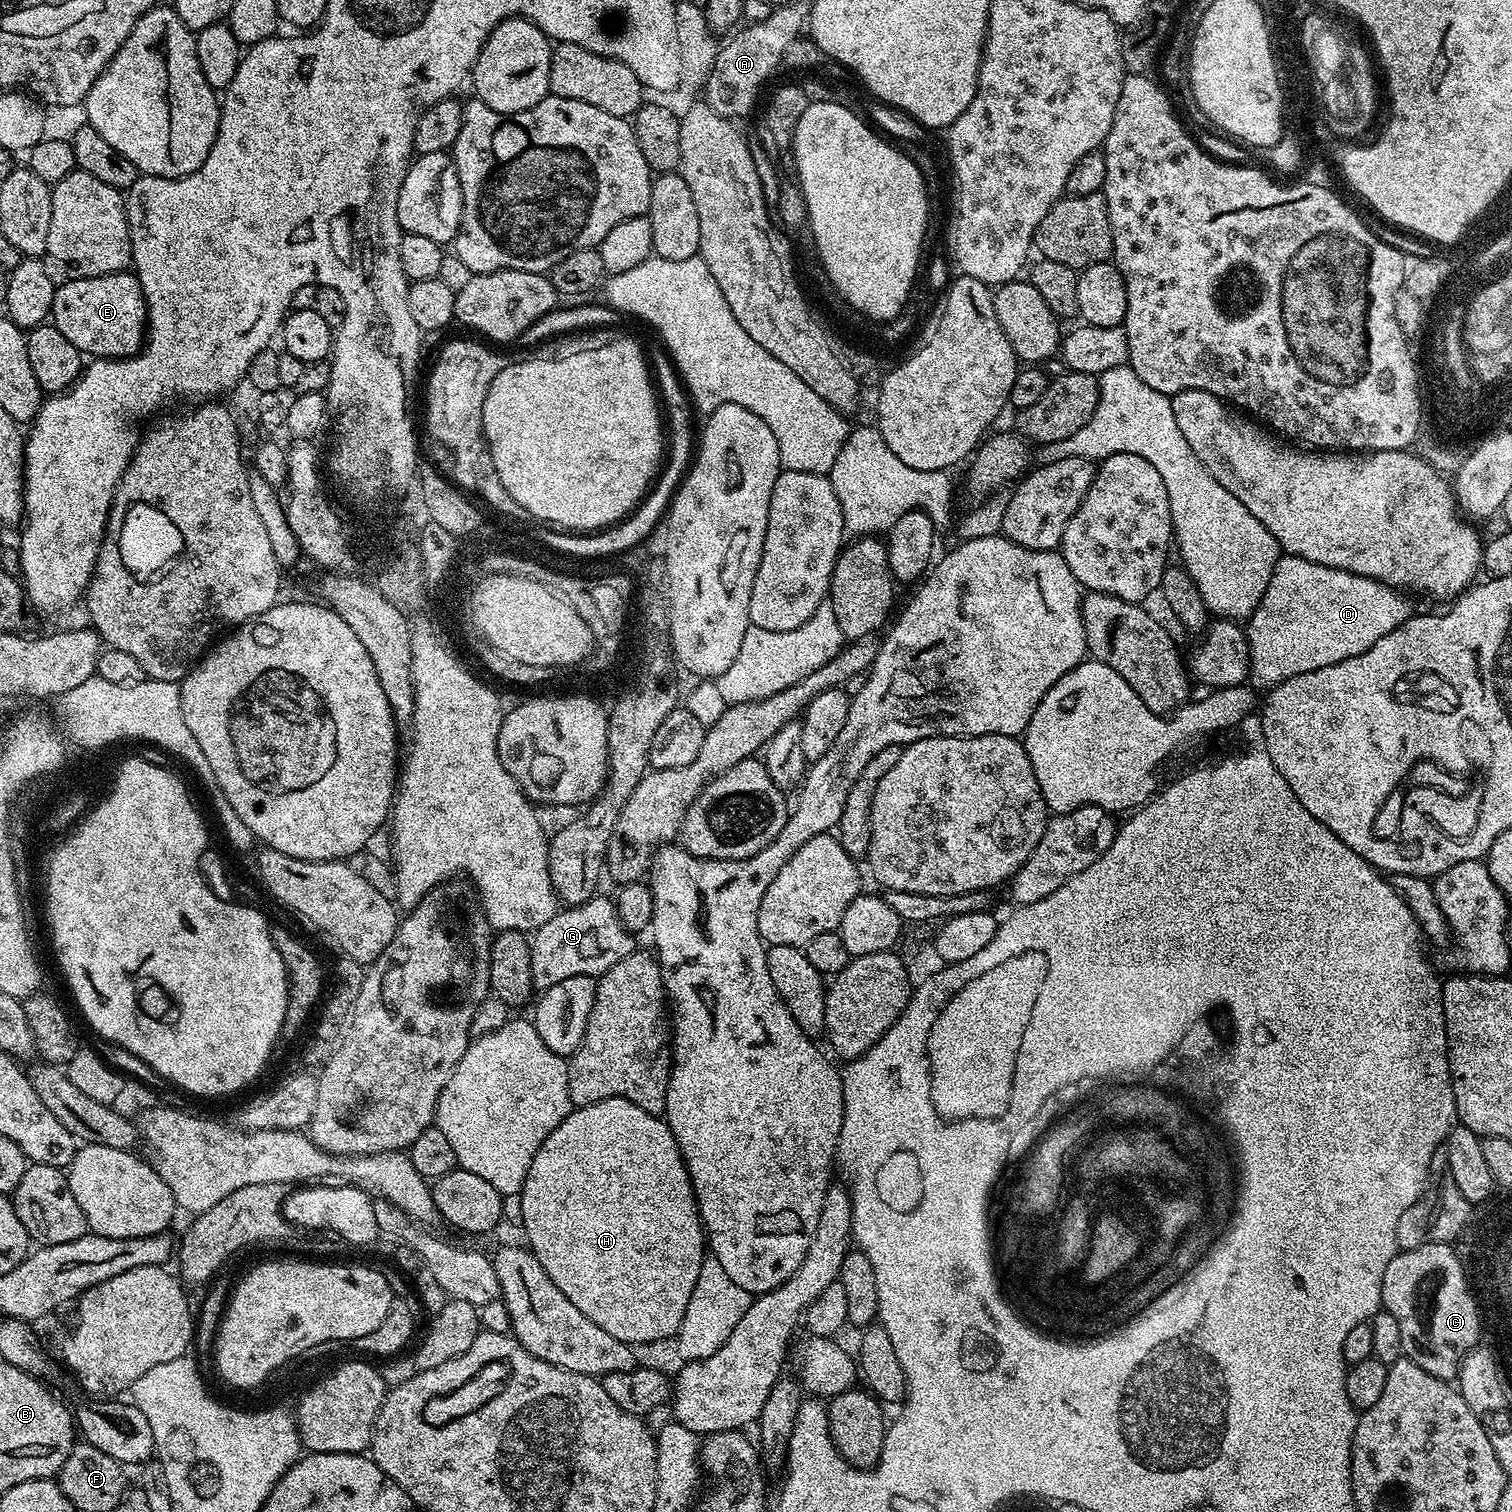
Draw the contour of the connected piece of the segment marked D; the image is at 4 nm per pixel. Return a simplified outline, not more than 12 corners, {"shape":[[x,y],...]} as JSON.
{"shape":[[1281,555],[1246,620],[1267,690],[1370,650],[1401,589]]}

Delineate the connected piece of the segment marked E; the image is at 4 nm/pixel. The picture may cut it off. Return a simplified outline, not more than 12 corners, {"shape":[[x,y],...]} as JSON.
{"shape":[[128,270],[68,278],[51,323],[85,357],[143,349],[148,307]]}

